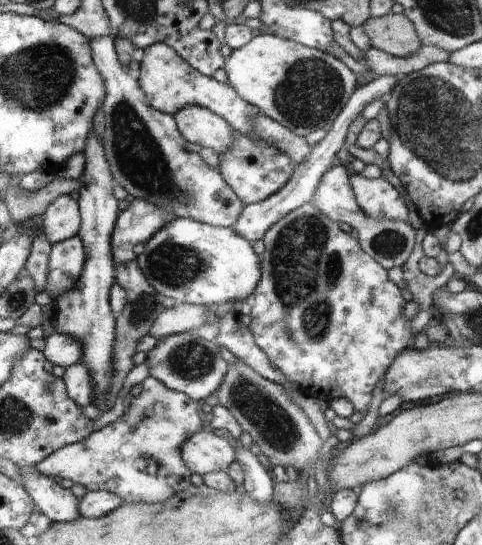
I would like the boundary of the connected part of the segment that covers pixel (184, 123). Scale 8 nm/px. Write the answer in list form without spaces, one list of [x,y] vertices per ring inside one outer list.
[[[186,105],[173,118],[186,141],[210,147],[220,155],[225,154],[235,140],[233,127],[208,108]]]

